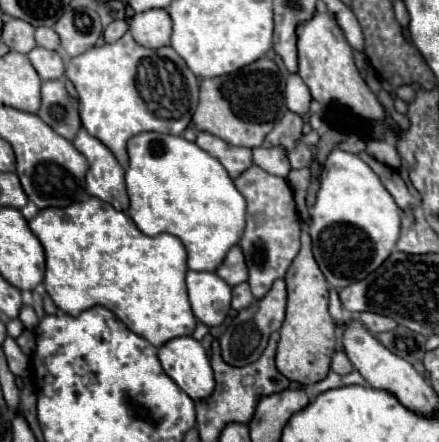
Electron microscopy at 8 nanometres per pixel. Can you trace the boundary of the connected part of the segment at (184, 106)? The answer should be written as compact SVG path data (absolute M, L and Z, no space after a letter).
M126 32L114 44L102 44L86 50L86 54L70 58L66 66L66 78L74 84L80 98L80 118L82 126L98 138L120 162L122 168L128 166L126 142L134 134L140 132L164 132L164 134L182 134L190 124L192 114L198 104L198 80L186 66L186 62L174 52L172 46L162 48L144 48L134 42L134 38Z

